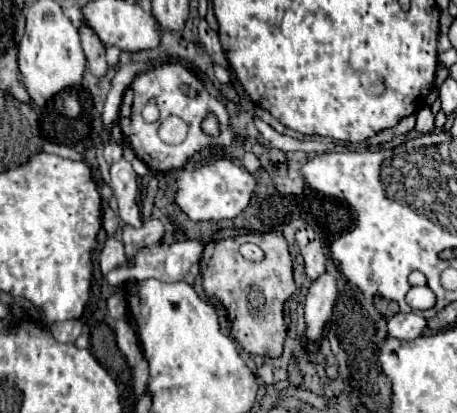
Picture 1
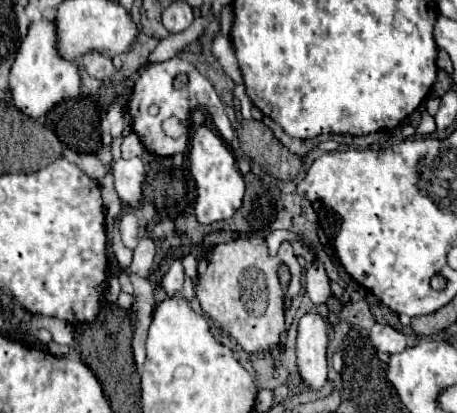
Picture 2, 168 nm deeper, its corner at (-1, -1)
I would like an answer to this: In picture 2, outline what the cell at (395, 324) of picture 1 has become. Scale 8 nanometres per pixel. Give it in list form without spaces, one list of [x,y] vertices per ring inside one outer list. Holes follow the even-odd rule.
[[[373,325],[369,333],[369,341],[375,347],[375,351],[383,351],[391,355],[401,353],[407,347],[407,337],[389,325]]]

